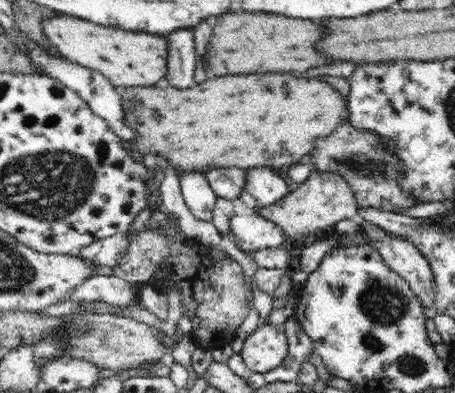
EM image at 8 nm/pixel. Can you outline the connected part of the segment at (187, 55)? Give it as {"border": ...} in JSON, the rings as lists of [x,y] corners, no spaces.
{"border":[[[193,26],[177,28],[164,36],[167,45],[167,84],[179,90],[195,86],[195,64],[198,54],[195,48]]]}

